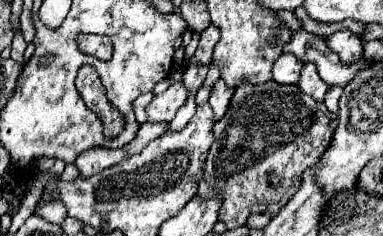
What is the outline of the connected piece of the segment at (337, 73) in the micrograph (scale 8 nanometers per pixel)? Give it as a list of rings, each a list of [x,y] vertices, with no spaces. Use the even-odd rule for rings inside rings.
[[[303,28],[291,32],[291,38],[283,46],[283,52],[295,54],[301,62],[313,62],[319,70],[319,76],[329,86],[345,86],[355,76],[355,72],[367,64],[365,60],[351,64],[351,68],[341,64],[339,56],[327,48],[323,36],[315,36]]]

